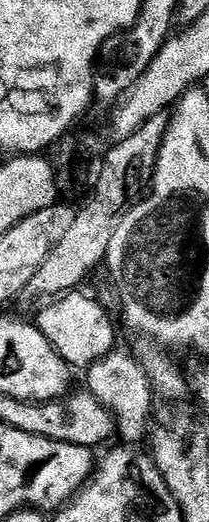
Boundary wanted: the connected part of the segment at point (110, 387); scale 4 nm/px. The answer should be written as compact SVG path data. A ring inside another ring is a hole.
M112 351L109 355L102 357L97 363L93 363L85 373L87 376L86 392L92 393L94 397L107 408L111 413L112 419L115 421L115 433L120 437L123 443L139 443L139 441L148 436L149 426L153 421L153 413L151 417L151 401L153 402L153 390L148 372L139 366L138 361L130 357L127 353L119 353L120 351Z

